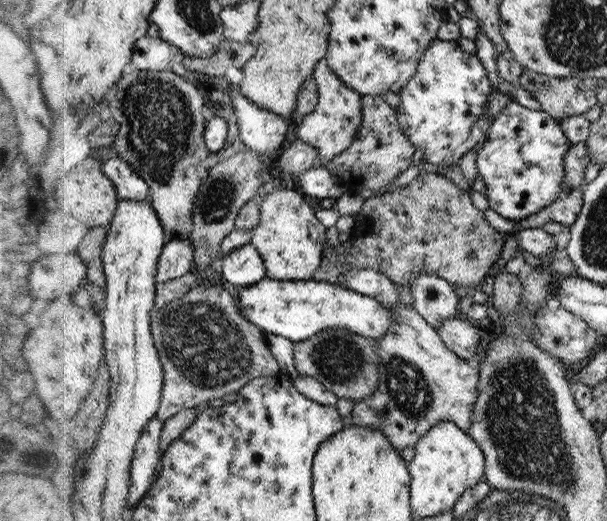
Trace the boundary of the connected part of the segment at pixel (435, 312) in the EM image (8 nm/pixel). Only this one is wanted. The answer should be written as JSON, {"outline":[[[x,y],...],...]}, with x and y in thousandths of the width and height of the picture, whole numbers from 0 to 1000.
{"outline":[[[697,524],[677,539],[672,555],[680,572],[679,589],[689,601],[695,601],[703,622],[718,631],[736,612],[759,608],[759,570],[750,562],[748,547],[733,532]]]}

